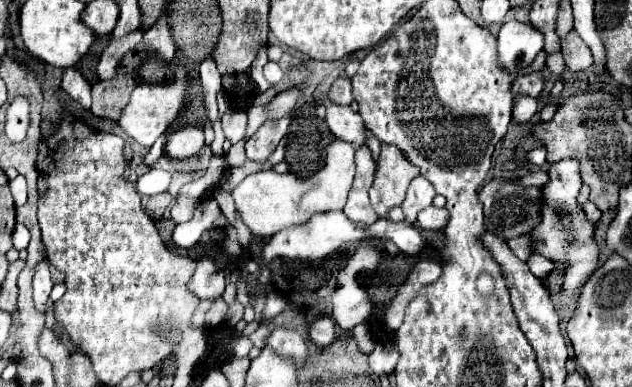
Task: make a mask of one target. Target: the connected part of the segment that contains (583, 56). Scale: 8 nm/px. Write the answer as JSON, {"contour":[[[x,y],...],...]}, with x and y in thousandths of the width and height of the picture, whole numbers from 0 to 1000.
{"contour":[[[910,80],[897,85],[888,101],[888,132],[891,132],[891,147],[894,147],[897,178],[903,178],[907,189],[929,183],[935,173],[935,163],[938,163],[932,121],[926,121],[926,111],[919,106],[919,96]]]}

